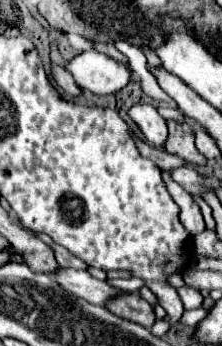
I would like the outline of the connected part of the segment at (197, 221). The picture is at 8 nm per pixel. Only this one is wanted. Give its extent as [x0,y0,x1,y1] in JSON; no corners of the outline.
[163,171,205,235]

